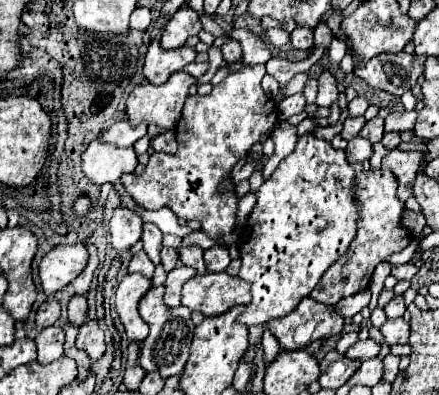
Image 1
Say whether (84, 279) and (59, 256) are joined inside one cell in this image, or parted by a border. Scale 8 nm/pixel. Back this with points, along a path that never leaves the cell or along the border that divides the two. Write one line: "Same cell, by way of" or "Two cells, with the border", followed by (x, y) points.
Two cells, with the border (71, 284), (86, 268), (89, 259), (89, 253), (84, 241)

